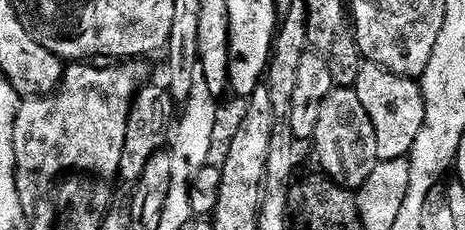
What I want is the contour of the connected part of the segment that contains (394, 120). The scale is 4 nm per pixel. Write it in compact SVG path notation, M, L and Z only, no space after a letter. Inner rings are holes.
M366 62L357 78L355 90L374 122L379 159L406 158L415 145L415 137L419 137L425 124L425 104L420 86L415 85L412 79L404 79L378 64Z

